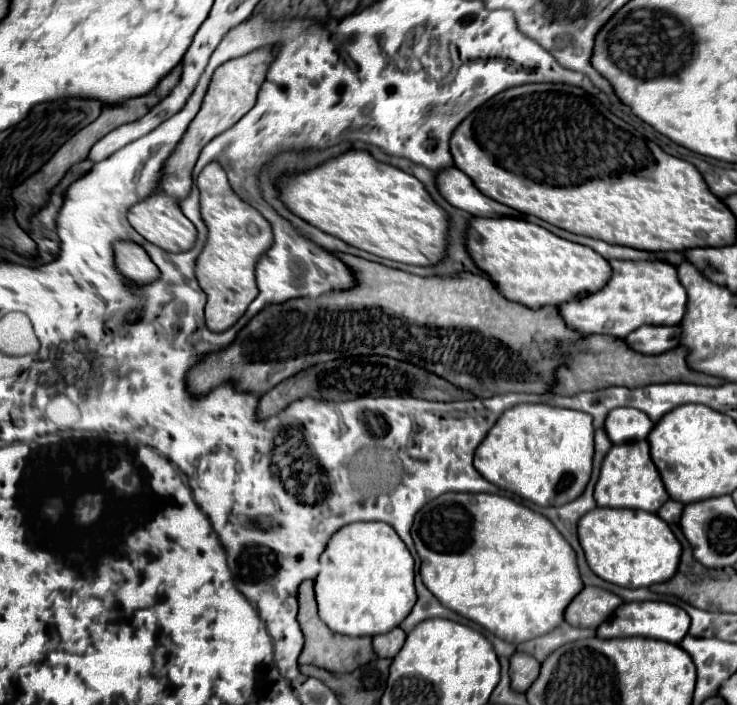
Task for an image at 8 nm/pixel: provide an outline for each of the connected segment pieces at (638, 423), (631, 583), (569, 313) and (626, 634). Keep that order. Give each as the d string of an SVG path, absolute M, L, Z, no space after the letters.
M615 408L605 420L605 432L613 444L645 440L653 430L649 416L635 408Z
M595 508L579 520L579 542L591 570L623 588L647 588L675 576L681 560L681 544L665 520L643 510Z
M609 260L611 278L609 282L579 300L559 304L559 316L563 322L581 334L605 334L625 338L639 326L675 326L685 314L687 294L677 280L675 266L661 260Z
M627 602L621 608L615 610L615 616L611 620L603 622L603 626L597 628L597 636L607 640L607 638L655 638L671 644L679 644L683 636L689 632L691 618L683 608L669 604L669 602Z

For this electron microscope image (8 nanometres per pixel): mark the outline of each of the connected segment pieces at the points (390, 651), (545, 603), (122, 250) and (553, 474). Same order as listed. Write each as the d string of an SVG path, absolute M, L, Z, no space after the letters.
M393 628L387 634L379 634L373 638L373 650L379 658L395 658L397 652L403 648L407 634L401 628Z
M449 492L427 502L415 516L411 536L421 558L421 578L427 590L445 608L477 622L503 642L519 644L553 632L563 624L567 604L583 588L575 550L555 532L555 526L541 514L497 494Z
M117 240L113 244L113 252L117 254L115 256L117 268L123 268L123 274L135 284L139 286L151 284L159 276L159 268L151 262L149 254L137 244L129 240Z
M517 404L501 414L495 426L489 430L485 440L479 444L475 452L475 468L501 490L507 490L523 500L529 500L537 506L559 506L567 504L583 494L591 478L591 460L594 455L595 428L591 424L591 416L579 410L555 408L547 404Z

